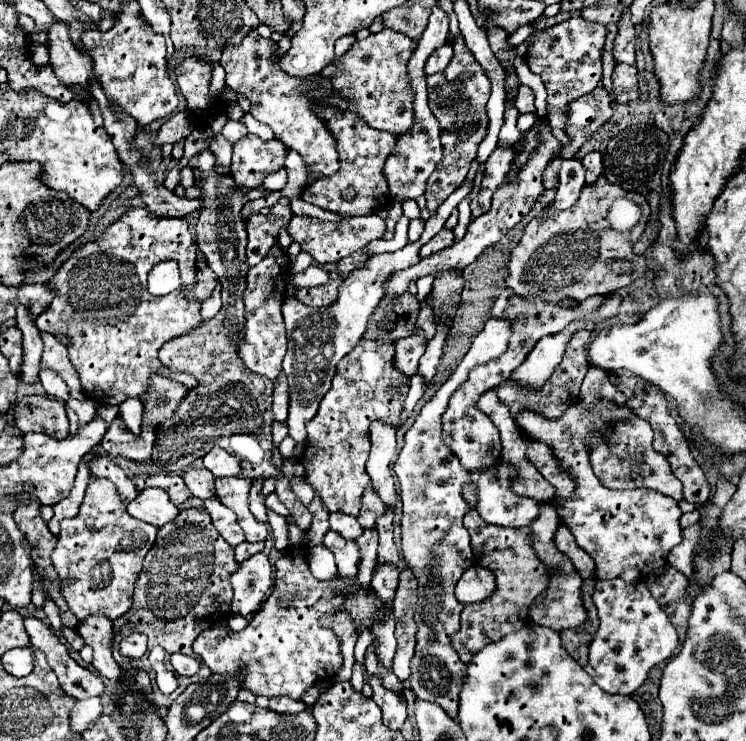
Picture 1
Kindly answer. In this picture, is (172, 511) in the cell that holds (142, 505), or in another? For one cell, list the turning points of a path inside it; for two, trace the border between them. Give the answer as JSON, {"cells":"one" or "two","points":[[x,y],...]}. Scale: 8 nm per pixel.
{"cells":"one","points":[[157,505]]}

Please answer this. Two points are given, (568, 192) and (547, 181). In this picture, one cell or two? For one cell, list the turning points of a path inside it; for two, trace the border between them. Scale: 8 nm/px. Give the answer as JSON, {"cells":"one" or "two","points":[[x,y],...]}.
{"cells":"two","points":[[556,188],[559,183],[558,173],[563,160]]}

